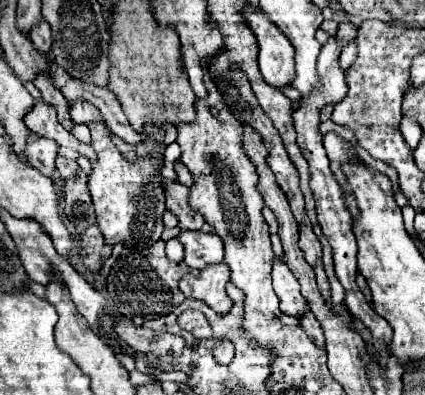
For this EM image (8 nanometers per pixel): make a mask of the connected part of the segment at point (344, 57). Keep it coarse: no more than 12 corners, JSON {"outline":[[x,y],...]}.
{"outline":[[355,41],[343,47],[341,67],[347,67],[355,61],[357,57],[357,43]]}

